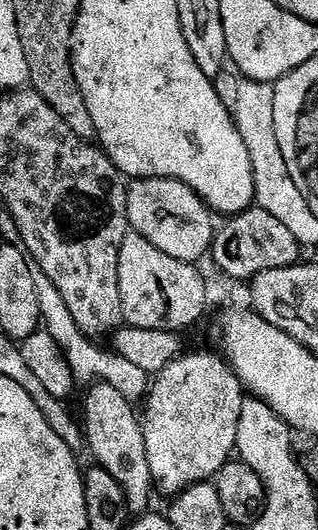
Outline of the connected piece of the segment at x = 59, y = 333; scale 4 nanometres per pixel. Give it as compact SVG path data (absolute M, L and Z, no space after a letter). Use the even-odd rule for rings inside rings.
M27 256L27 267L31 267L31 279L35 282L35 292L39 295L39 311L43 329L55 339L62 349L63 355L70 364L71 371L74 373L76 384L81 387L88 387L97 384L98 381L111 383L115 391L119 391L130 401L137 403L148 394L151 384L151 375L147 371L142 371L140 367L134 367L128 359L123 359L118 353L110 351L108 348L100 349L100 344L94 343L71 319L71 311L67 311L67 303L63 303L63 295L55 291L55 283L43 275L39 263L34 257Z

